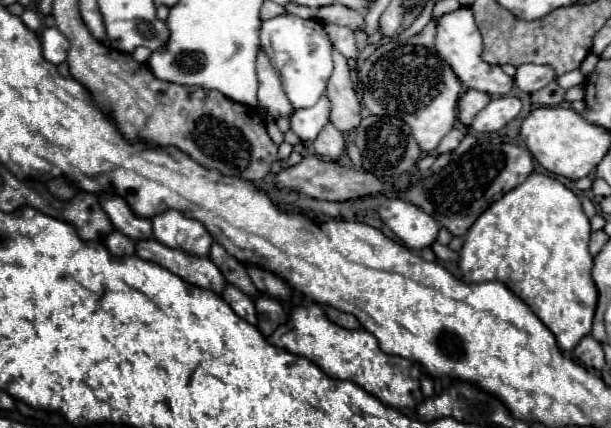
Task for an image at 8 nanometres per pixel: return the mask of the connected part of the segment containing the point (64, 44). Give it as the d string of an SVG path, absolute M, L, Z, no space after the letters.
M47 28L41 34L41 46L43 46L43 56L51 64L65 62L67 52L69 52L69 40L57 28Z

